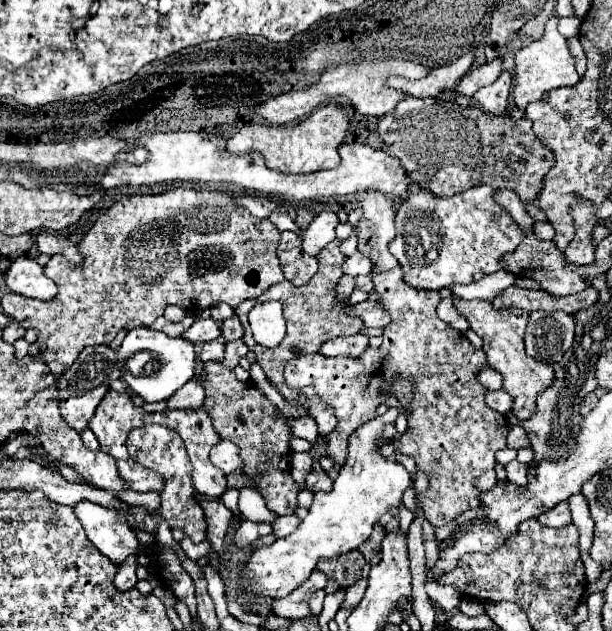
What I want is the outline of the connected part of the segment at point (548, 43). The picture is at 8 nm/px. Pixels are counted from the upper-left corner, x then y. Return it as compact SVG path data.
M550 17L546 23L544 37L536 43L530 43L528 47L522 47L516 51L516 83L514 83L514 103L524 113L526 107L534 101L542 101L546 93L558 87L576 85L580 81L580 75L574 69L574 59L568 51L566 39L558 33L558 17Z

